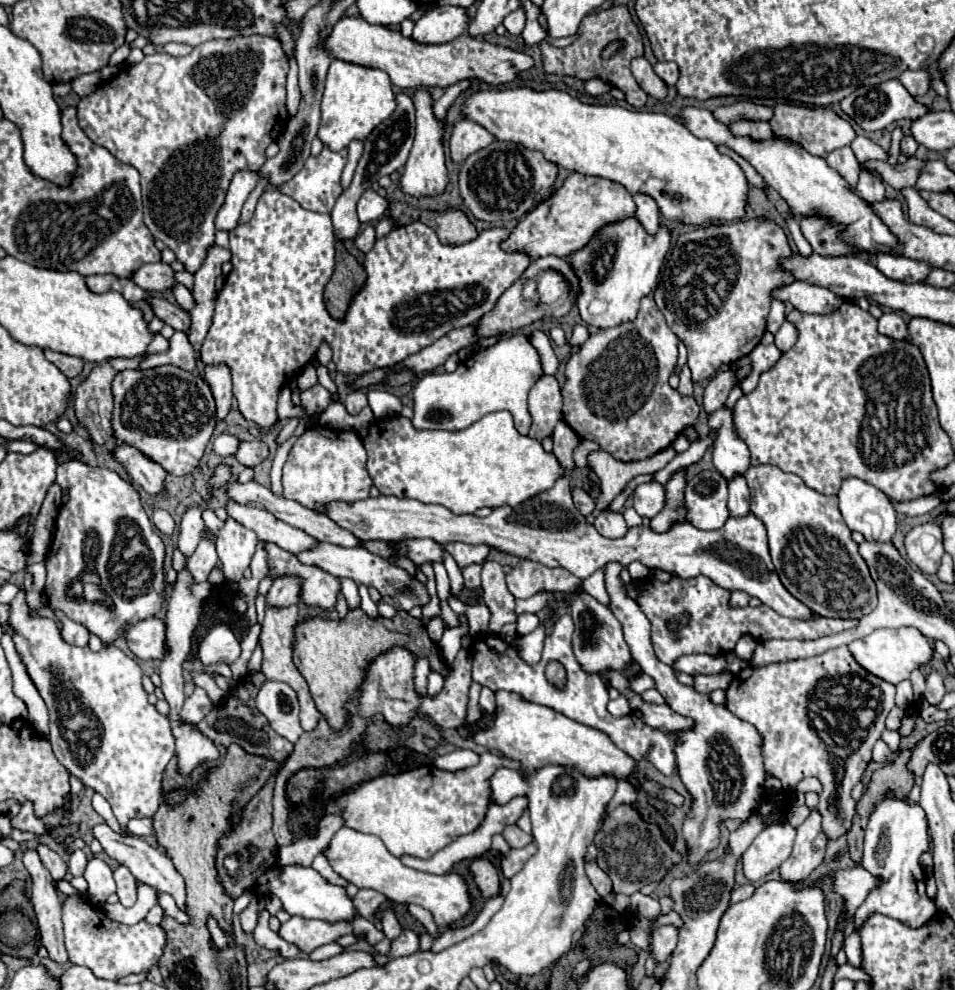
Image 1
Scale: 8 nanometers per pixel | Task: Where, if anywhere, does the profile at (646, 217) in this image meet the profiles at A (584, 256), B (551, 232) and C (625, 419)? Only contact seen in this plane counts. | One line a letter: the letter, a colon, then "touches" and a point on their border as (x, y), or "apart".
A: touches (644, 228)
B: touches (635, 206)
C: apart

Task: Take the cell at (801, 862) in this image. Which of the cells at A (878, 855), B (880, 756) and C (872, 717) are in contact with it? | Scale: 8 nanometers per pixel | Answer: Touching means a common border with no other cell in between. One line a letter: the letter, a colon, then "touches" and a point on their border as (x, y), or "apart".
A: apart
B: apart
C: touches (821, 825)

